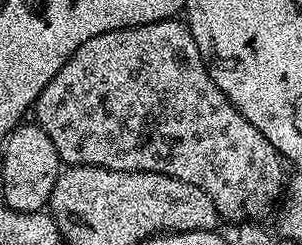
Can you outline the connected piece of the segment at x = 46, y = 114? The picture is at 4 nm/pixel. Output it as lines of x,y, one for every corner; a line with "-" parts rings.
170,19
167,21
156,21
146,25
134,25
131,29
112,29
103,35
95,35
87,39
73,54
59,67
59,71
43,87
43,91
37,96
35,106
36,124
43,131
47,131
47,139
55,143
55,151
60,155
66,166
70,165
94,165
104,169
134,169
135,171
147,171
148,173
162,173
168,177
179,179
183,183
195,183
217,205
217,212
222,218
225,217
234,223
244,222
246,219
261,219
269,208
278,204
283,193
283,177
281,179
281,165
283,158
275,147
251,122
239,112
223,95
223,91
211,79
207,62
201,58
199,47
191,35
188,24
181,19

